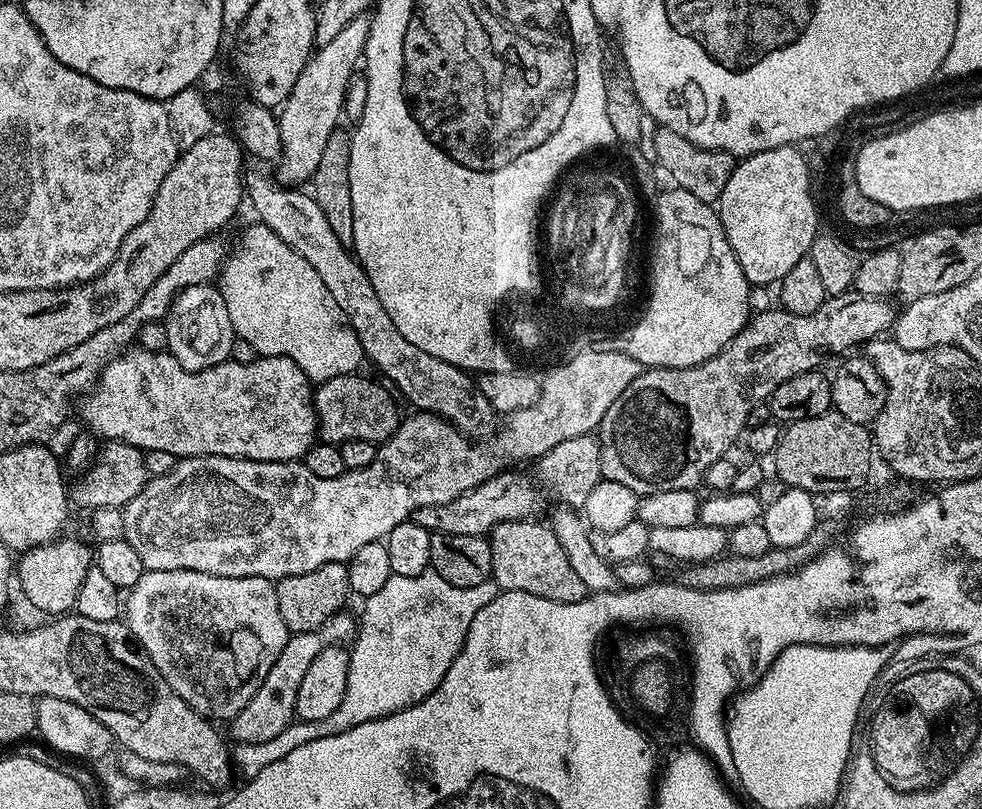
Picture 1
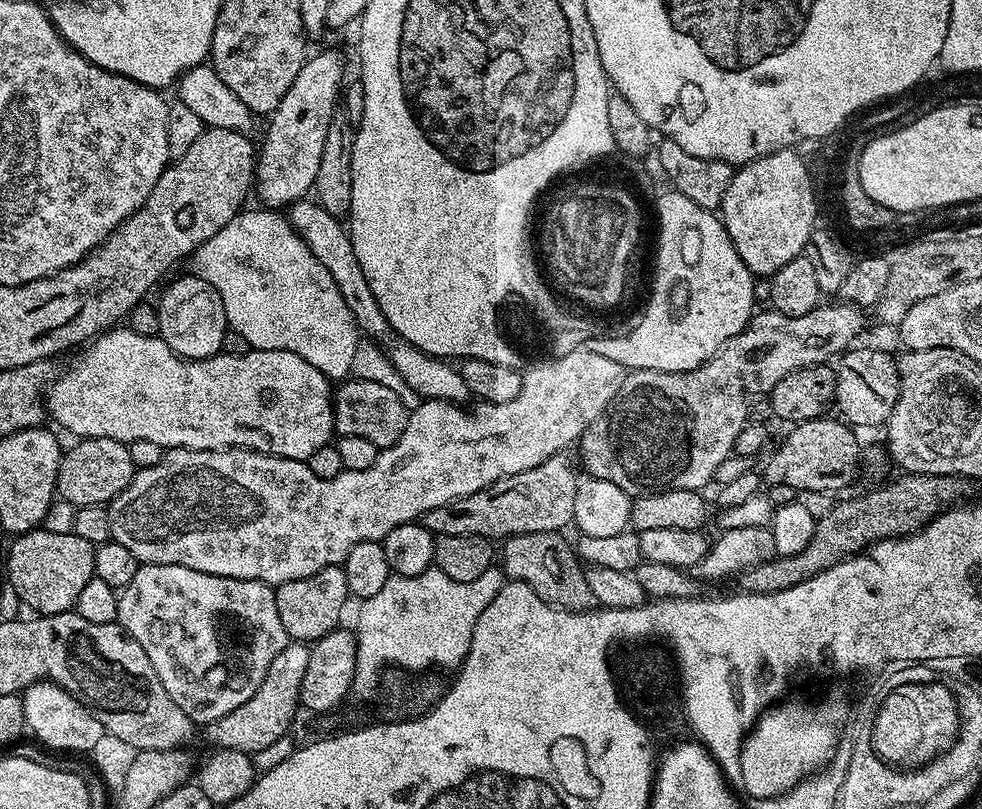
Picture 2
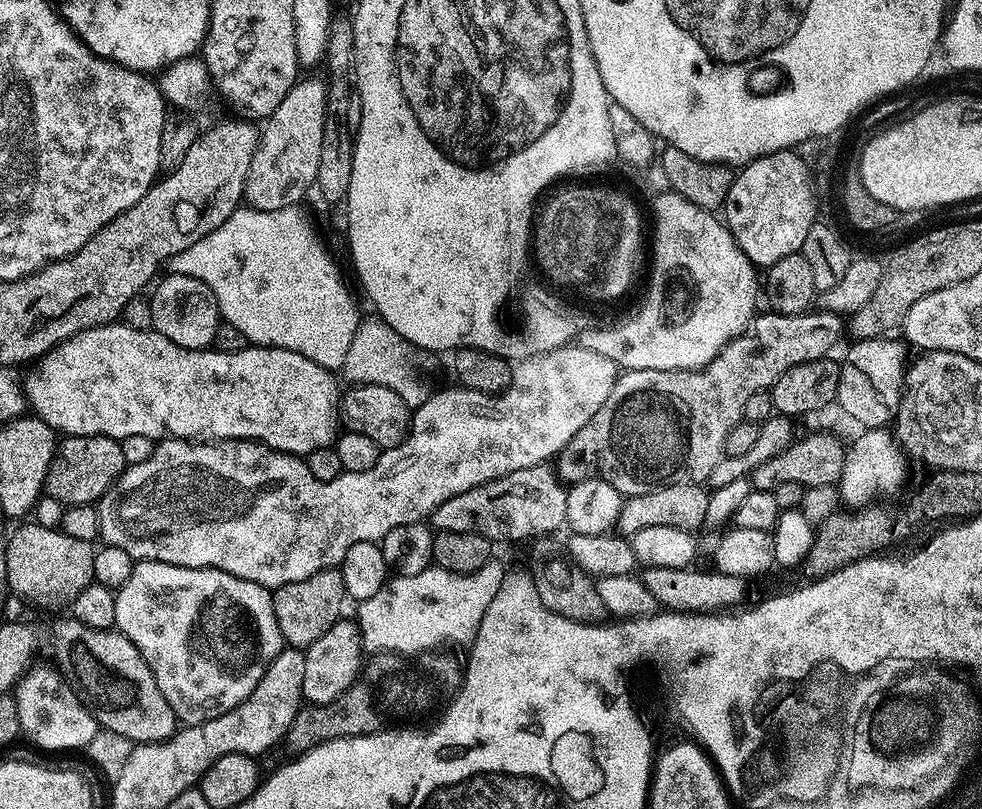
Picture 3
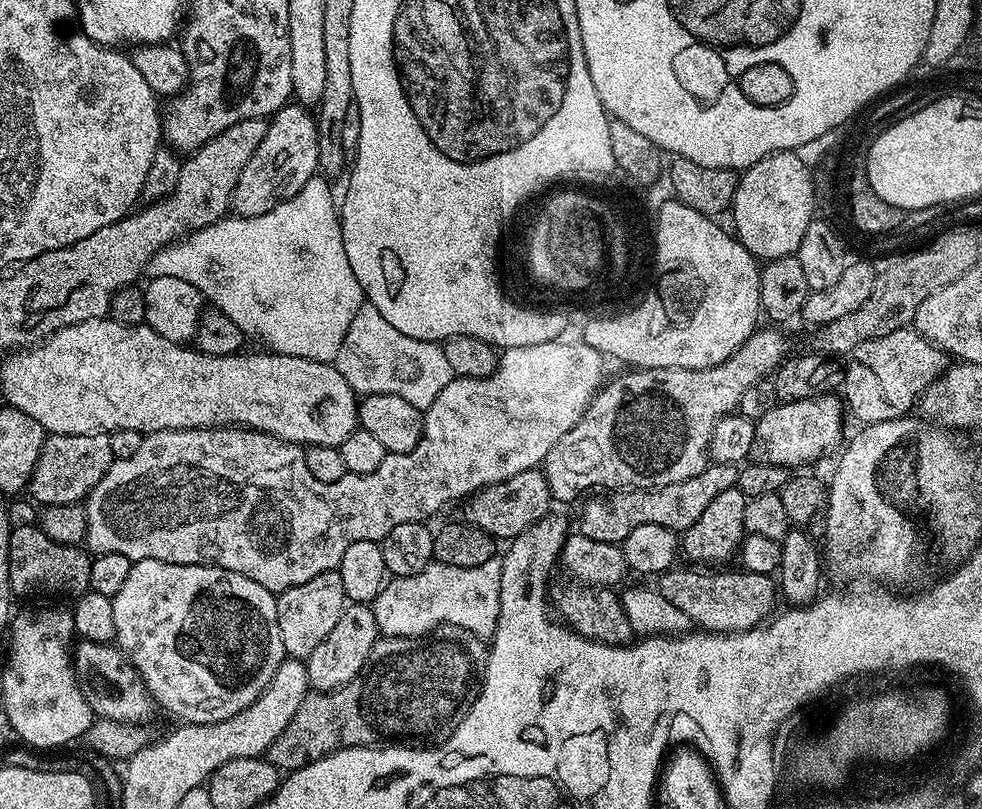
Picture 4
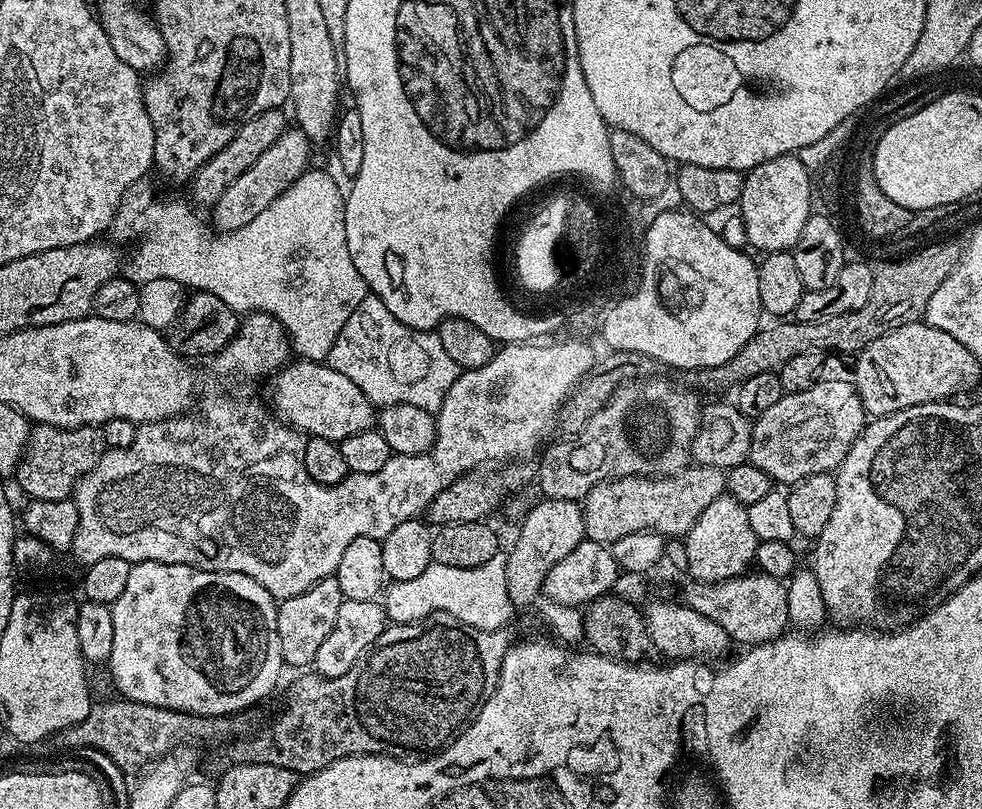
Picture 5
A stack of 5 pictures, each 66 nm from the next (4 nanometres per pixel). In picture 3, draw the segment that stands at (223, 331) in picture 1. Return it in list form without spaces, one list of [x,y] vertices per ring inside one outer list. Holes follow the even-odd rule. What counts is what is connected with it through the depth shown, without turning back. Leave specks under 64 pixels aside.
[[[167,273],[165,277],[155,283],[155,290],[148,298],[153,331],[184,349],[208,348],[215,341],[216,331],[222,322],[213,292],[198,278],[176,273]]]

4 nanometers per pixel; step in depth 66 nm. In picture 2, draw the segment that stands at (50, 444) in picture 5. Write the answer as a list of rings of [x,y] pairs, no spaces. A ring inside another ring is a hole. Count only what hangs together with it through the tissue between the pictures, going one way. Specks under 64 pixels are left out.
[[[84,438],[72,449],[65,451],[60,458],[56,496],[76,508],[91,504],[107,505],[132,481],[138,469],[130,458],[128,445],[114,438]]]

